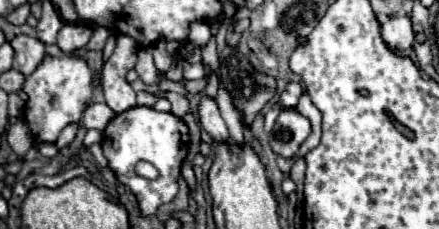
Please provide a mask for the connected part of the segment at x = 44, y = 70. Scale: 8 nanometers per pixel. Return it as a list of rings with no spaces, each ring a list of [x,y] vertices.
[[[46,54],[40,66],[30,76],[26,76],[22,90],[28,94],[24,120],[30,132],[34,134],[34,140],[56,142],[62,128],[68,126],[70,122],[78,122],[82,118],[82,112],[86,110],[92,96],[92,70],[82,58],[74,56],[56,58]]]

